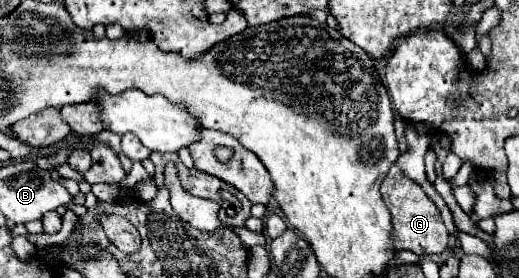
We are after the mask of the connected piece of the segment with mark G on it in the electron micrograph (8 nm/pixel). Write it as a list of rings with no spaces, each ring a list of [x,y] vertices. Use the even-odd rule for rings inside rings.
[[[393,164],[389,174],[385,176],[381,184],[381,194],[383,194],[385,206],[393,216],[393,244],[397,250],[411,250],[419,256],[441,254],[443,250],[447,250],[449,234],[445,230],[445,224],[441,220],[437,206],[427,198],[427,194],[421,190],[419,184],[415,184],[413,180],[401,174],[397,164]]]

